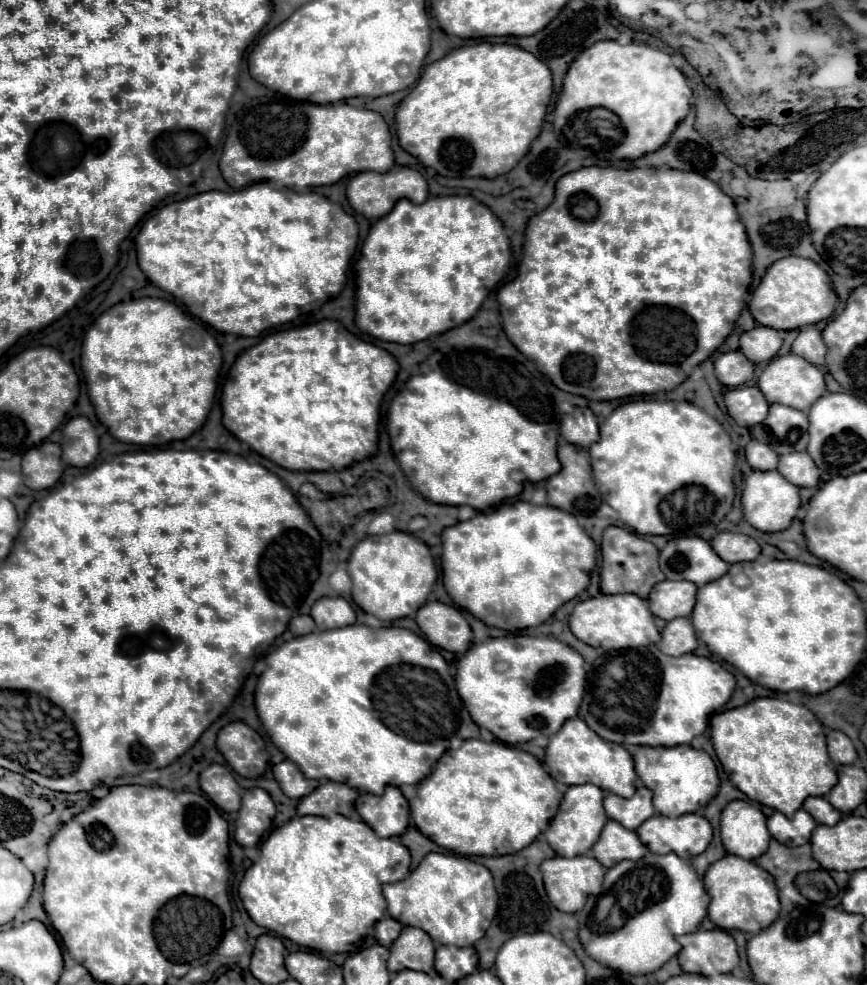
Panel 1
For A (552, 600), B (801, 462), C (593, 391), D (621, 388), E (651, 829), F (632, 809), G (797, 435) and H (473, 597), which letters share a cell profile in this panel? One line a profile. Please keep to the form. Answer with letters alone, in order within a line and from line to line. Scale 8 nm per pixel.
A H
B
C D
E
F
G

